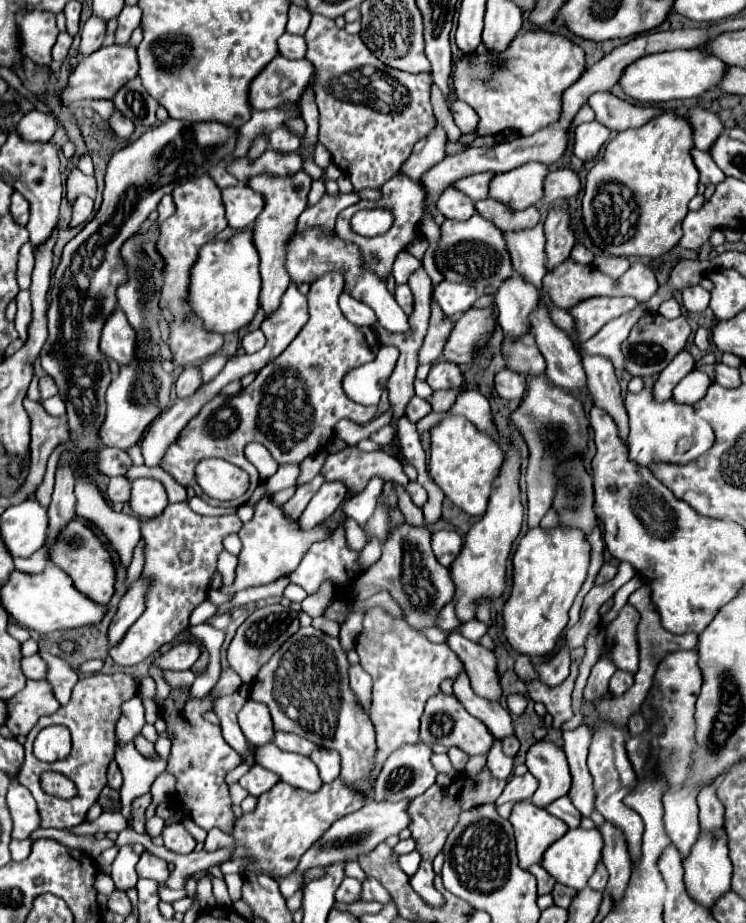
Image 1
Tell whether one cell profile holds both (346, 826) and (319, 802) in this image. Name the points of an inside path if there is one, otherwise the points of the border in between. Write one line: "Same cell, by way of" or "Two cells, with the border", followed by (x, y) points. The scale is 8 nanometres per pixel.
Two cells, with the border (318, 838), (321, 838), (322, 834), (326, 833), (326, 830), (329, 830), (329, 827), (335, 821), (338, 821), (338, 818), (354, 813), (364, 805)

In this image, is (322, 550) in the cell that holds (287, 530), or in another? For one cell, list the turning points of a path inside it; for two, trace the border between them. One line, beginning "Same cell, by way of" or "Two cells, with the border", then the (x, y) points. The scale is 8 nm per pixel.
Two cells, with the border (288, 577), (299, 566), (309, 547), (317, 541), (326, 539), (330, 532)

